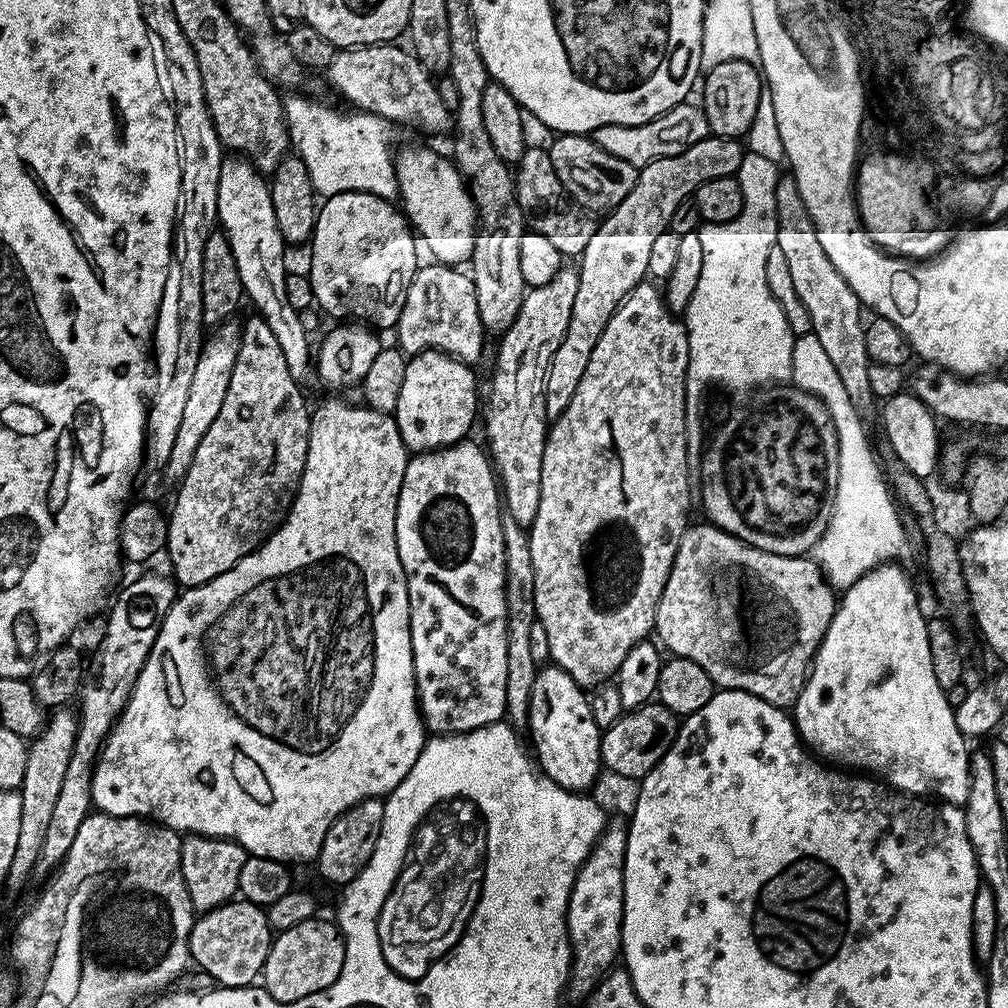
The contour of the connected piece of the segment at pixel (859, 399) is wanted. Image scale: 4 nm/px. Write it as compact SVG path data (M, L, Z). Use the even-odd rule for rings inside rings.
M791 174L781 175L778 190L774 190L774 206L778 214L775 248L782 250L786 258L794 291L798 298L802 298L802 306L806 306L810 314L812 334L822 342L831 365L838 370L854 410L865 414L873 405L875 407L877 398L870 390L870 361L866 354L864 324L860 320L860 300L854 290L850 290L846 278L834 270L834 262L826 258L826 250L822 250L822 242L818 242L818 230L810 218L810 210L806 210L806 202L802 202L802 194L798 194L798 182Z

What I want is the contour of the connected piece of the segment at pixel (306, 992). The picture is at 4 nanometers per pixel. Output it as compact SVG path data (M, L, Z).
M320 919L298 922L298 926L290 926L290 930L273 935L262 973L262 987L268 991L270 998L287 1004L298 1002L302 998L310 998L310 994L328 991L342 974L344 937L333 921L331 924Z

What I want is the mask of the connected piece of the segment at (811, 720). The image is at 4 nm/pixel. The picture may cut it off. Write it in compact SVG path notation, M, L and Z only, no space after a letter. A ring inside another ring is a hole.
M896 562L878 564L862 578L858 578L858 582L854 582L849 588L843 589L836 606L834 618L830 622L830 626L826 630L815 656L812 657L808 677L804 680L804 685L794 705L796 731L799 732L801 741L817 757L823 758L833 765L843 766L848 770L859 770L864 774L871 774L887 784L888 787L894 788L898 792L906 792L910 796L935 798L937 801L946 804L963 806L970 788L970 776L968 774L969 741L958 730L953 701L948 701L949 693L942 686L938 686L938 678L934 678L934 670L930 666L928 620L926 615L924 616L923 610L920 609L920 600L916 597L916 588L912 585L911 578L898 565L899 563Z

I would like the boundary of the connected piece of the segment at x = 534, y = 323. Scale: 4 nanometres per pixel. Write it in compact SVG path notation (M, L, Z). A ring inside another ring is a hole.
M562 266L546 286L528 288L524 293L524 301L518 310L518 318L507 328L499 339L500 350L496 354L496 369L492 372L492 385L488 388L488 413L483 413L482 424L488 427L487 449L494 461L498 482L502 487L502 502L506 507L507 517L514 522L531 526L534 514L538 514L538 498L542 498L542 454L546 446L546 438L550 421L546 414L544 391L548 377L548 363L554 358L554 350L562 342L566 334L566 326L570 326L570 314L574 311L574 298L578 295L579 271L575 267Z

